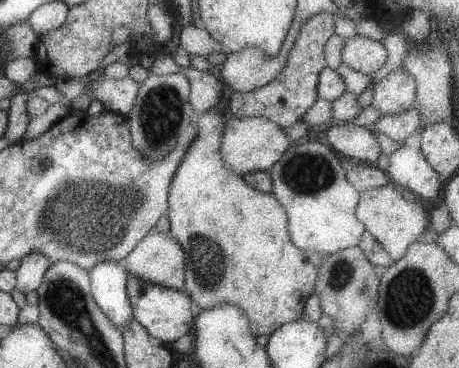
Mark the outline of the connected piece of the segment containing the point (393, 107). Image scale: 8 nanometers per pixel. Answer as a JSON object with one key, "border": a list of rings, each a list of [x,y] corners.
{"border":[[[398,67],[390,71],[373,87],[373,100],[369,106],[383,114],[402,114],[405,110],[411,109],[416,98],[416,83],[411,74],[408,74],[403,68]]]}

